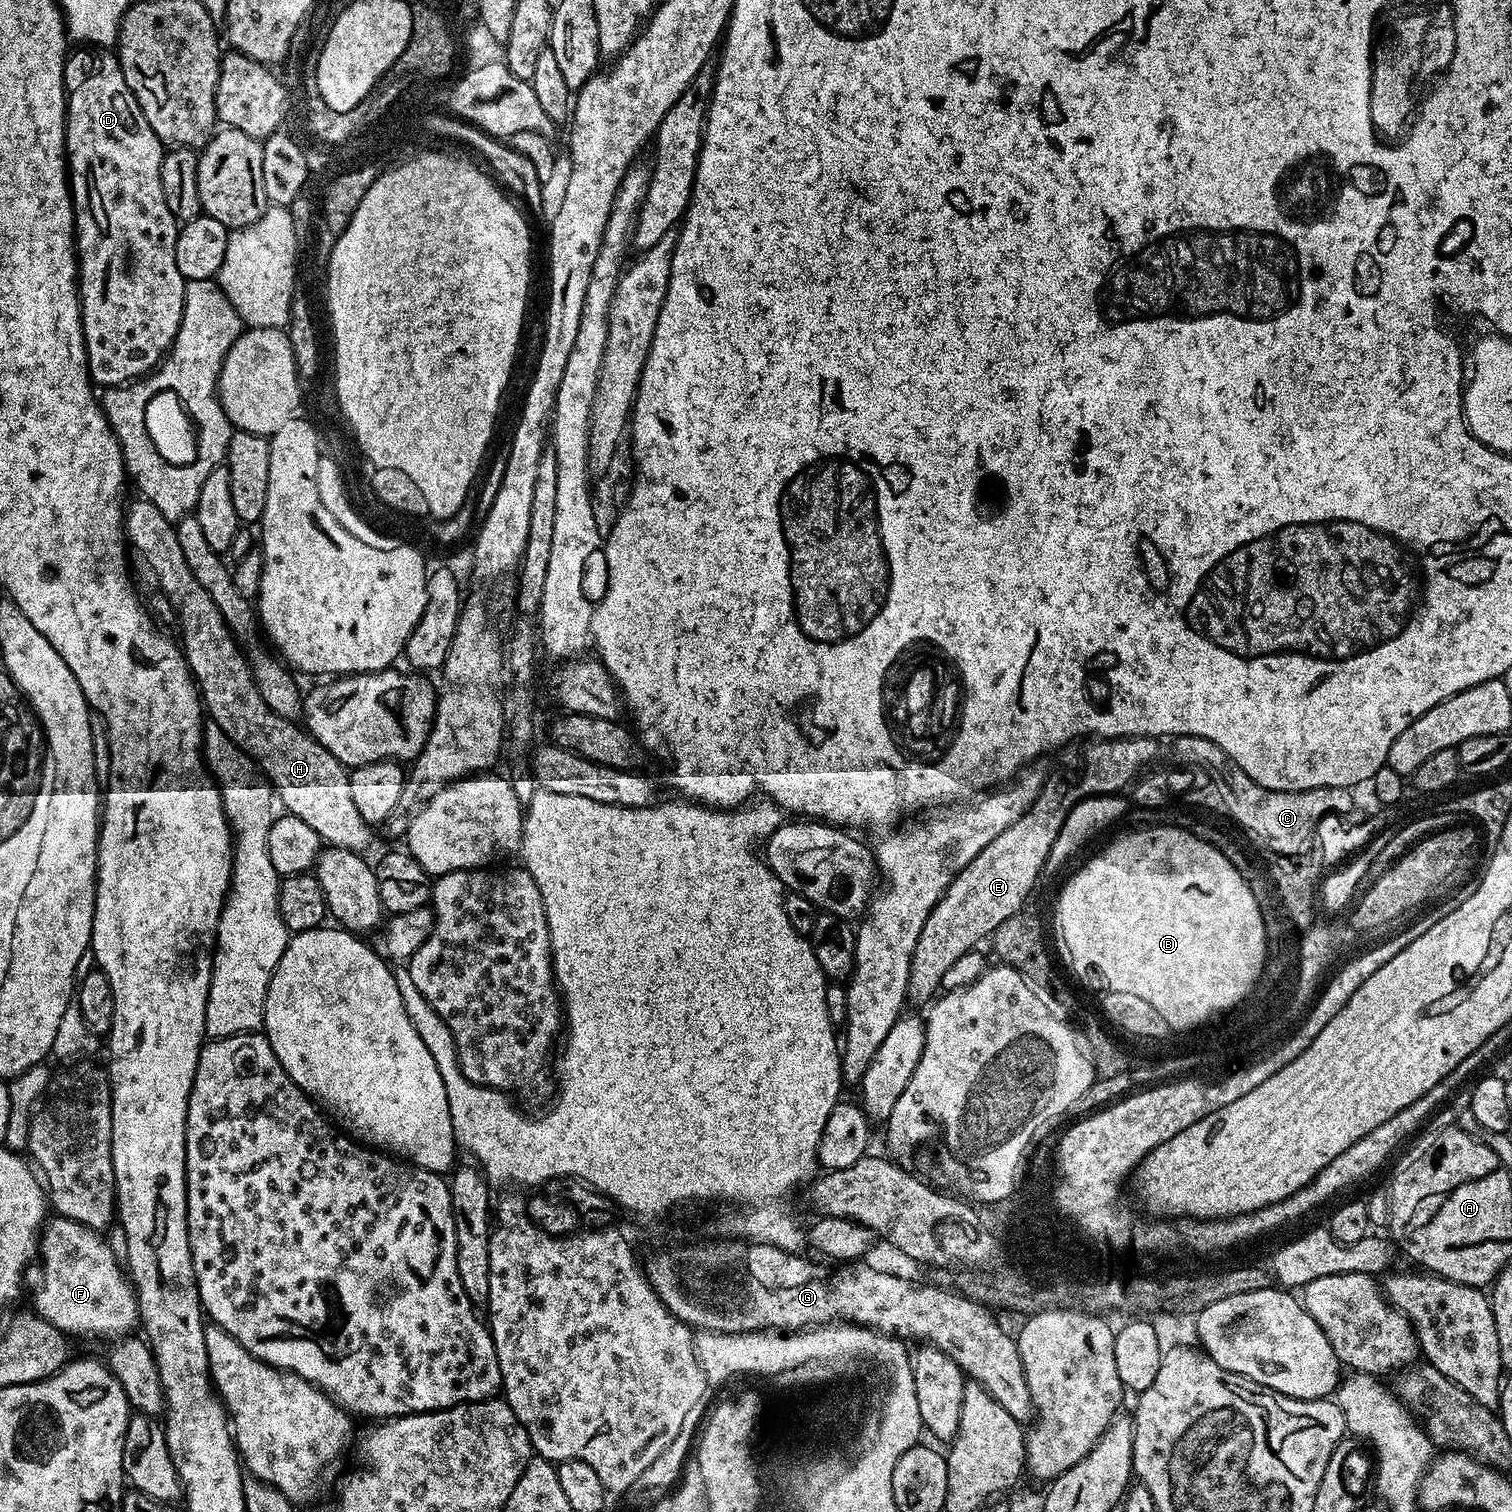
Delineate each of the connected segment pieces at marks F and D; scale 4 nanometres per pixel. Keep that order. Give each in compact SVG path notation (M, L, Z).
M53 1215L45 1219L44 1226L40 1229L39 1264L40 1289L36 1292L34 1311L37 1316L53 1324L60 1332L72 1338L75 1336L120 1338L137 1327L136 1289L133 1281L126 1275L125 1269L115 1262L107 1239L97 1229L82 1226L82 1222L74 1222L65 1216Z
M80 46L69 51L64 62L64 90L66 93L66 131L64 134L64 151L68 161L68 182L72 190L72 212L76 216L74 235L76 238L76 262L78 265L78 291L80 294L80 317L84 331L84 345L88 359L88 373L92 375L93 385L101 389L114 388L127 384L141 376L148 375L161 360L164 359L182 322L184 309L185 279L178 270L178 262L174 262L174 246L178 221L170 214L170 206L166 206L166 194L162 194L162 178L160 167L166 151L165 145L150 130L150 122L142 114L130 86L126 86L126 78L122 74L120 57L115 51L99 46Z

